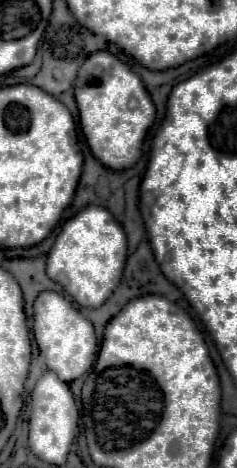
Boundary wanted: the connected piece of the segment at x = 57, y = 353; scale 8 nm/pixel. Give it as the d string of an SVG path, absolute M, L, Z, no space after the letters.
M42 292L34 302L34 320L32 330L36 344L40 348L40 356L46 366L58 374L60 380L72 382L86 374L96 360L98 342L94 334L94 326L88 318L84 318L62 294L58 292Z

